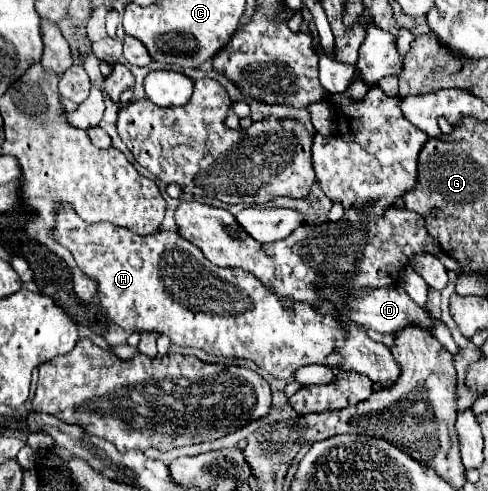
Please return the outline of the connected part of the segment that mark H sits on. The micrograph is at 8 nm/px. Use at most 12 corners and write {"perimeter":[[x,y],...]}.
{"perimeter":[[64,202],[56,242],[128,332],[308,364],[382,386],[390,350],[178,232],[88,224]]}

